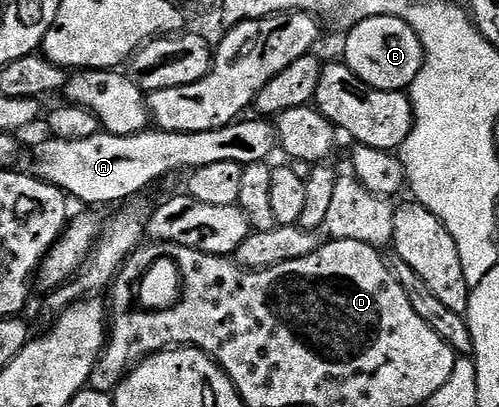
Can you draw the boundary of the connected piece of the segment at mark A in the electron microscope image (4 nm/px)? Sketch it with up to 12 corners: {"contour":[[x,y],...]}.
{"contour":[[267,118],[208,132],[47,138],[34,175],[84,205],[170,172],[270,161]]}

